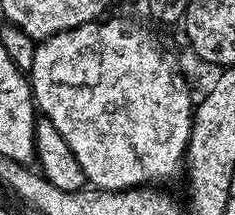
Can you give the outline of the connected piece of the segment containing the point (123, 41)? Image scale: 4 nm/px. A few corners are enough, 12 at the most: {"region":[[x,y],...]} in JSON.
{"region":[[141,25],[38,41],[36,109],[86,183],[180,175],[193,99]]}

